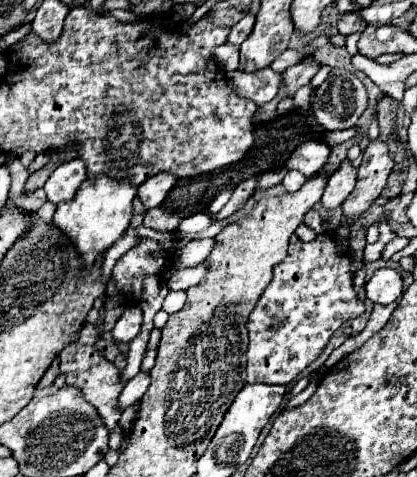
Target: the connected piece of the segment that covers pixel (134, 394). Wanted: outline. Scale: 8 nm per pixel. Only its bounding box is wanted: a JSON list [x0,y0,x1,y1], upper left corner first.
[118,372,150,410]

